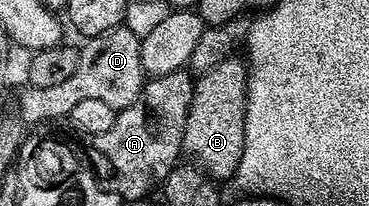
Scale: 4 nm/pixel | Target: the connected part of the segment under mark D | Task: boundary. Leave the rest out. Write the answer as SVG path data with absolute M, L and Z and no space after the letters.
M124 25L97 33L86 40L87 44L79 47L77 70L73 77L61 81L61 85L48 87L24 86L19 95L18 114L24 123L34 125L46 119L59 119L70 116L73 105L81 101L105 101L105 105L122 109L133 105L141 93L145 82L145 72L141 65L141 39Z

